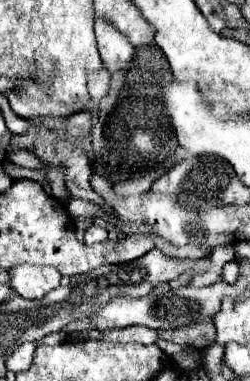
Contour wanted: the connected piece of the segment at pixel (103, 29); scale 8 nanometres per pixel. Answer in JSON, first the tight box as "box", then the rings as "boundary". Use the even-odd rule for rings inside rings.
{"box":[95,18,133,72],"boundary":[[[95,18],[95,36],[101,60],[109,72],[123,70],[127,62],[133,58],[133,44],[123,36],[111,22],[103,18]]]}

